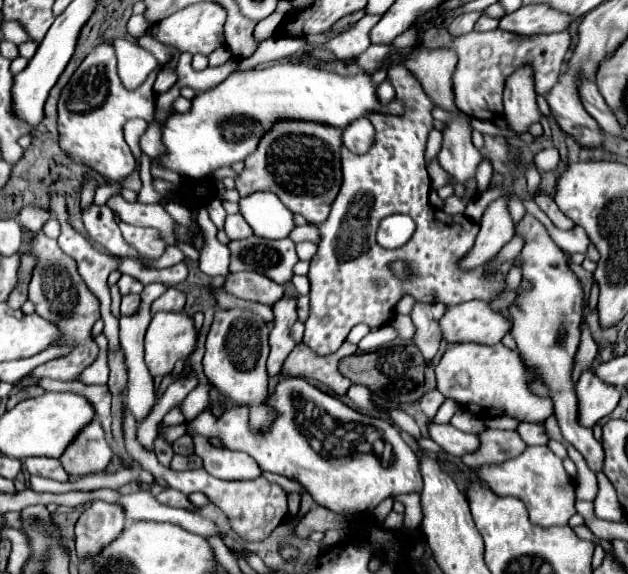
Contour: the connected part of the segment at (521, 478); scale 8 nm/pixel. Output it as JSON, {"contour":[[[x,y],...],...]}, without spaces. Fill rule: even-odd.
{"contour":[[[526,447],[520,457],[508,459],[498,465],[480,465],[474,469],[476,477],[484,481],[492,493],[510,495],[524,501],[532,525],[554,527],[568,525],[568,519],[576,513],[576,497],[574,497],[574,481],[564,471],[562,459],[556,457],[548,447]]]}

